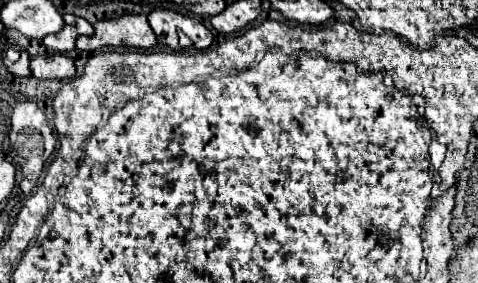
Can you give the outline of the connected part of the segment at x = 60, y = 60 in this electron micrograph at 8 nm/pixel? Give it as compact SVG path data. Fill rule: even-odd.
M56 54L52 58L32 58L30 62L32 68L32 76L38 80L64 80L64 78L74 78L76 68L74 68L74 60L68 58L66 54Z

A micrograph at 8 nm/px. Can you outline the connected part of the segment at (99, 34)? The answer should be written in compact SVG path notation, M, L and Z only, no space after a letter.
M126 14L112 20L94 24L92 36L80 36L76 42L78 50L98 50L104 46L128 46L128 48L152 48L156 34L152 32L148 18L142 14Z

